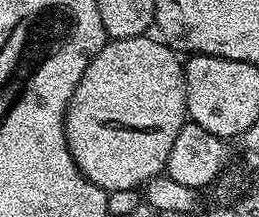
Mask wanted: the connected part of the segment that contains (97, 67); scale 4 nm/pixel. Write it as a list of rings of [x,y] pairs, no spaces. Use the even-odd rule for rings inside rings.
[[[158,37],[112,38],[89,60],[85,76],[77,84],[67,105],[63,121],[67,147],[71,150],[77,168],[93,184],[105,191],[146,187],[151,178],[158,178],[166,171],[169,152],[173,152],[173,140],[188,121],[184,63],[180,55]]]

